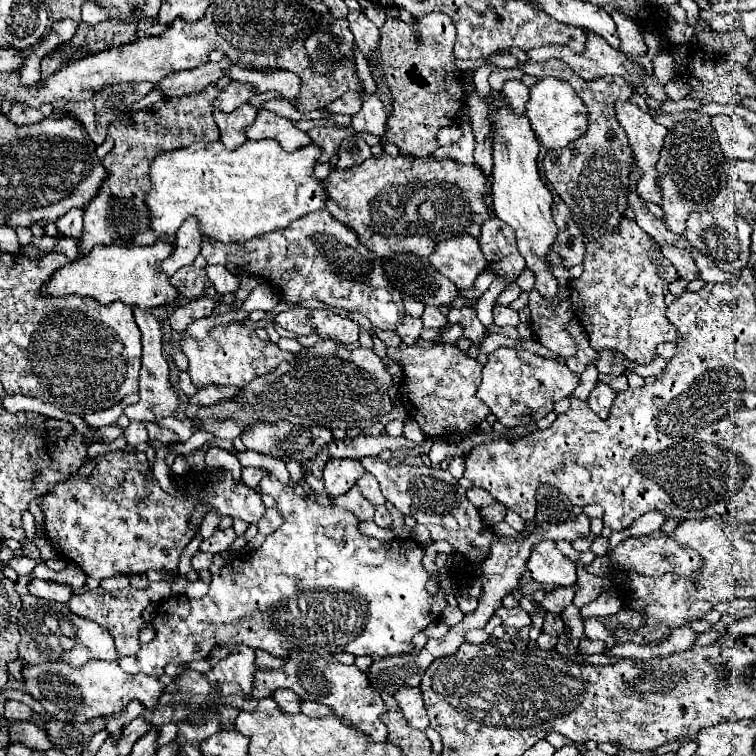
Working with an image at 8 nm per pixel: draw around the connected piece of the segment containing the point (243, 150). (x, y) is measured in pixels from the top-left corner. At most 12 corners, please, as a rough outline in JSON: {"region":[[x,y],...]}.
{"region":[[320,147],[162,151],[148,229],[244,243],[324,209]]}

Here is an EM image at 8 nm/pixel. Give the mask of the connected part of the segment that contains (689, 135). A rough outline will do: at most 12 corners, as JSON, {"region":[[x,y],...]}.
{"region":[[710,117],[668,127],[656,163],[664,215],[706,211],[728,185]]}

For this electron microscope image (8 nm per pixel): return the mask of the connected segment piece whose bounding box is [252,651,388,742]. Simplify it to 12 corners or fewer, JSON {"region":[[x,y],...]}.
{"region":[[292,653],[258,669],[252,695],[280,687],[386,741],[386,707],[358,667]]}

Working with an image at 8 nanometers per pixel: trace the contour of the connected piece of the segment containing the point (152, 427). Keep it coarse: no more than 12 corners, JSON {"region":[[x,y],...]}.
{"region":[[146,423],[150,441],[180,443],[174,431],[156,423]]}

